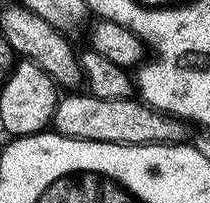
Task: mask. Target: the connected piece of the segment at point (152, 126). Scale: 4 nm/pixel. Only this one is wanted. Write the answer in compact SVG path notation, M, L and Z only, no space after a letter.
M65 94L57 101L51 128L58 136L119 146L185 144L188 141L190 129L182 121L163 112L157 112L140 99L104 100L88 94L77 95L81 94Z

